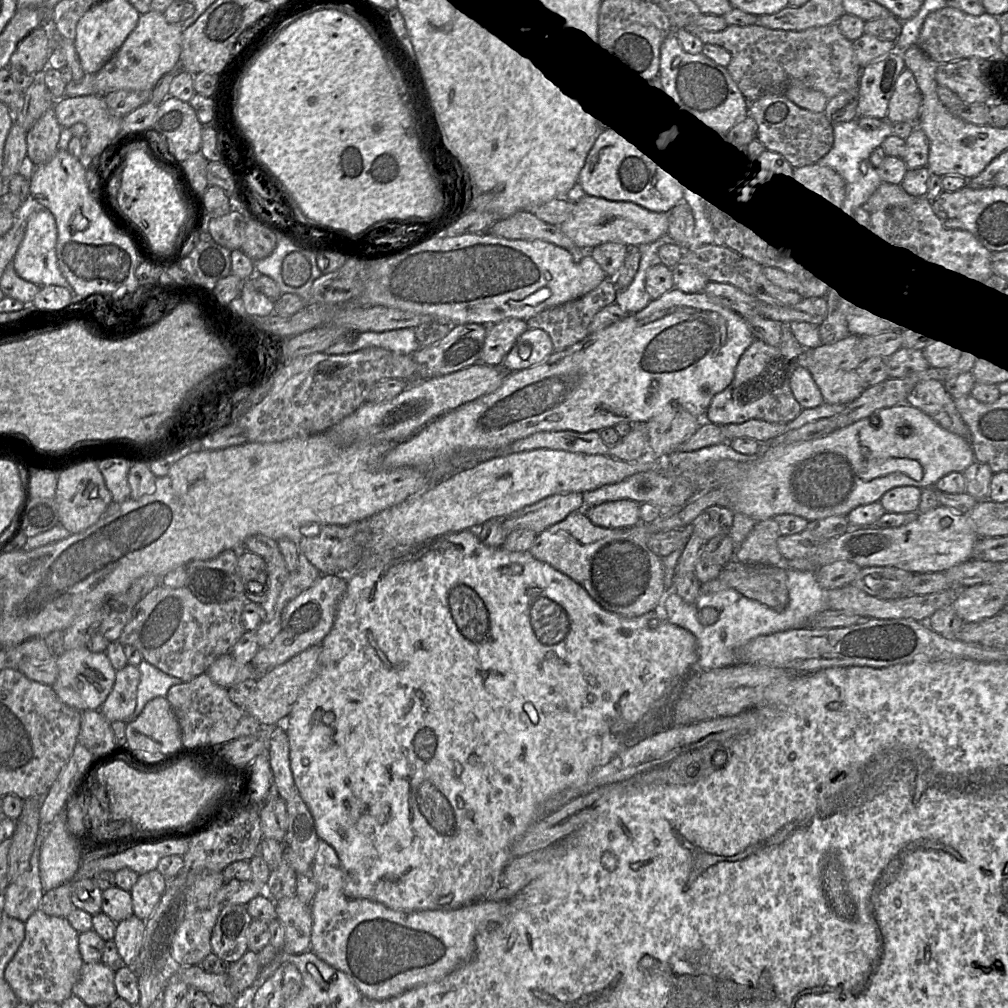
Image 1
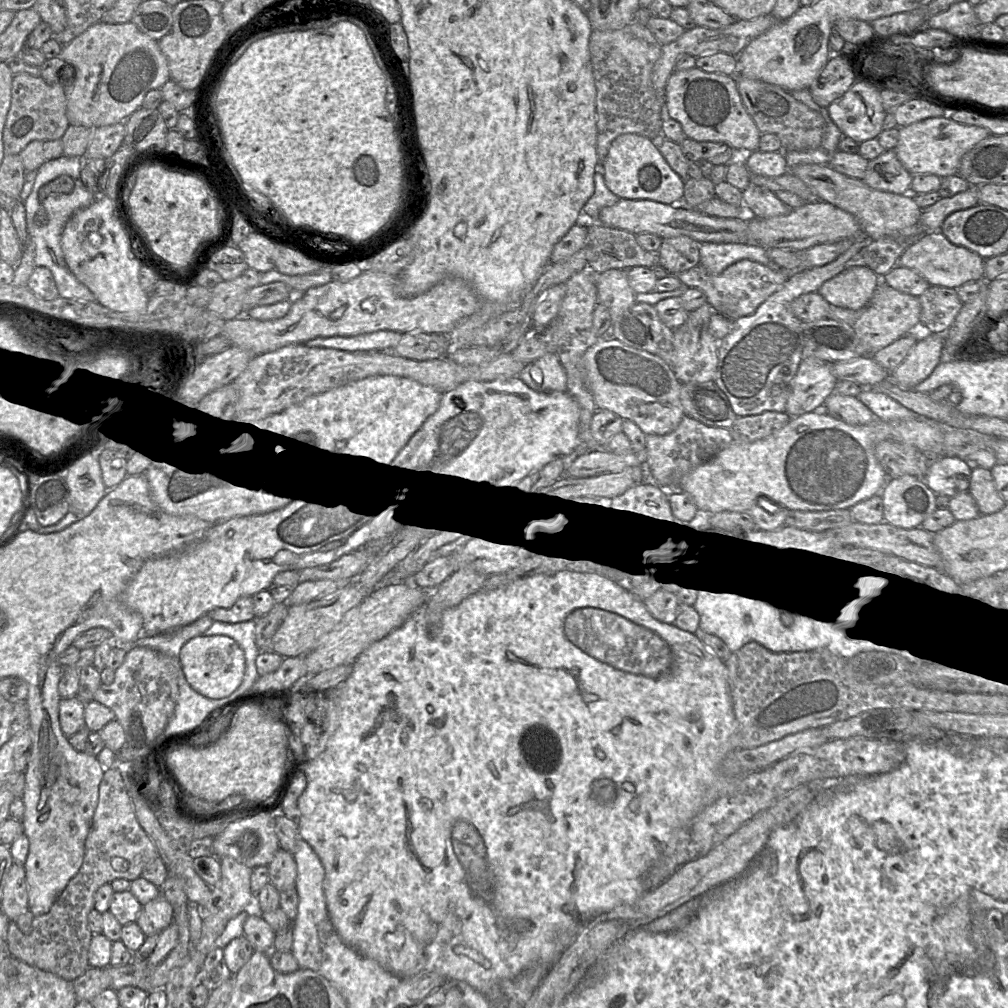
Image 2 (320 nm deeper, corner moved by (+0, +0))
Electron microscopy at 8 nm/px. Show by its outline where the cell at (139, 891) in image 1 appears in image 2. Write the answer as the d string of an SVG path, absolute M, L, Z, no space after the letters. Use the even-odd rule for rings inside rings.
M160 894L154 900L142 905L135 922L146 937L155 935L173 922L173 908Z

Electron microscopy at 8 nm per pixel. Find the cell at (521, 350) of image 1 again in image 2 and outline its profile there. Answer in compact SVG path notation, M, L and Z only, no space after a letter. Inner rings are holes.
M554 353L527 363L518 378L536 392L567 391L566 373Z

